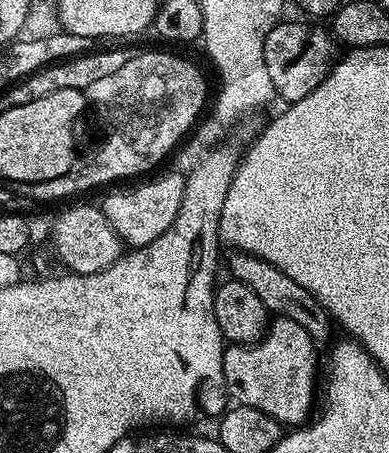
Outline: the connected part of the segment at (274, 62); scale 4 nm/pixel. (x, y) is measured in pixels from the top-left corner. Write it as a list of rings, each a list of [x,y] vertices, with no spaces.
[[[281,20],[276,24],[274,28],[269,32],[269,36],[265,36],[265,68],[269,68],[269,80],[273,80],[273,88],[275,89],[276,95],[281,99],[284,98],[284,103],[290,104],[296,102],[297,100],[301,100],[305,96],[309,96],[309,92],[313,92],[313,88],[317,88],[317,84],[321,84],[321,80],[325,80],[325,76],[331,70],[333,63],[336,61],[337,53],[335,54],[335,46],[337,47],[337,42],[334,37],[330,33],[327,34],[322,30],[322,25],[319,24],[311,24],[315,26],[306,26],[303,22],[287,22],[288,20]]]

